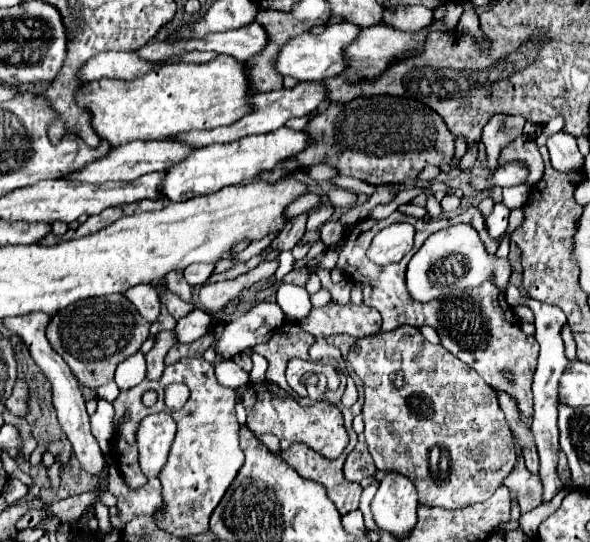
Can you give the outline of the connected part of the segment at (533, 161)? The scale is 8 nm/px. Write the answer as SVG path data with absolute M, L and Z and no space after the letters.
M518 136L508 146L502 148L502 152L498 156L498 168L506 166L510 162L522 162L528 168L528 178L524 182L528 186L534 186L534 182L538 182L538 178L542 178L542 174L544 174L544 162L540 158L538 146L534 140L530 140L526 136Z

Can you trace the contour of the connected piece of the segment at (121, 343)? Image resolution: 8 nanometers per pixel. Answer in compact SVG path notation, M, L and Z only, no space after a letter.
M110 294L108 298L86 298L70 304L52 316L46 338L50 346L64 358L80 384L102 386L114 380L116 366L128 356L136 354L150 334L150 322L146 322L138 310L128 302L124 294Z

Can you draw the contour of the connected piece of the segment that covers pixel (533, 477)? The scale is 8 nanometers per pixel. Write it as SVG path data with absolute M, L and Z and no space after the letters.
M522 458L516 462L510 476L504 480L504 486L508 486L510 496L518 502L522 514L542 504L542 484L538 482L538 474L530 474Z

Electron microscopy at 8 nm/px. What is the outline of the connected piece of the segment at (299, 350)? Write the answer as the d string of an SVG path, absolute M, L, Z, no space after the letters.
M298 323L283 324L273 334L271 339L254 347L254 353L268 358L268 370L266 380L272 384L278 384L282 390L286 390L290 396L294 396L292 388L288 386L284 372L290 358L298 356L308 360L308 348L314 344L314 336L304 332Z

